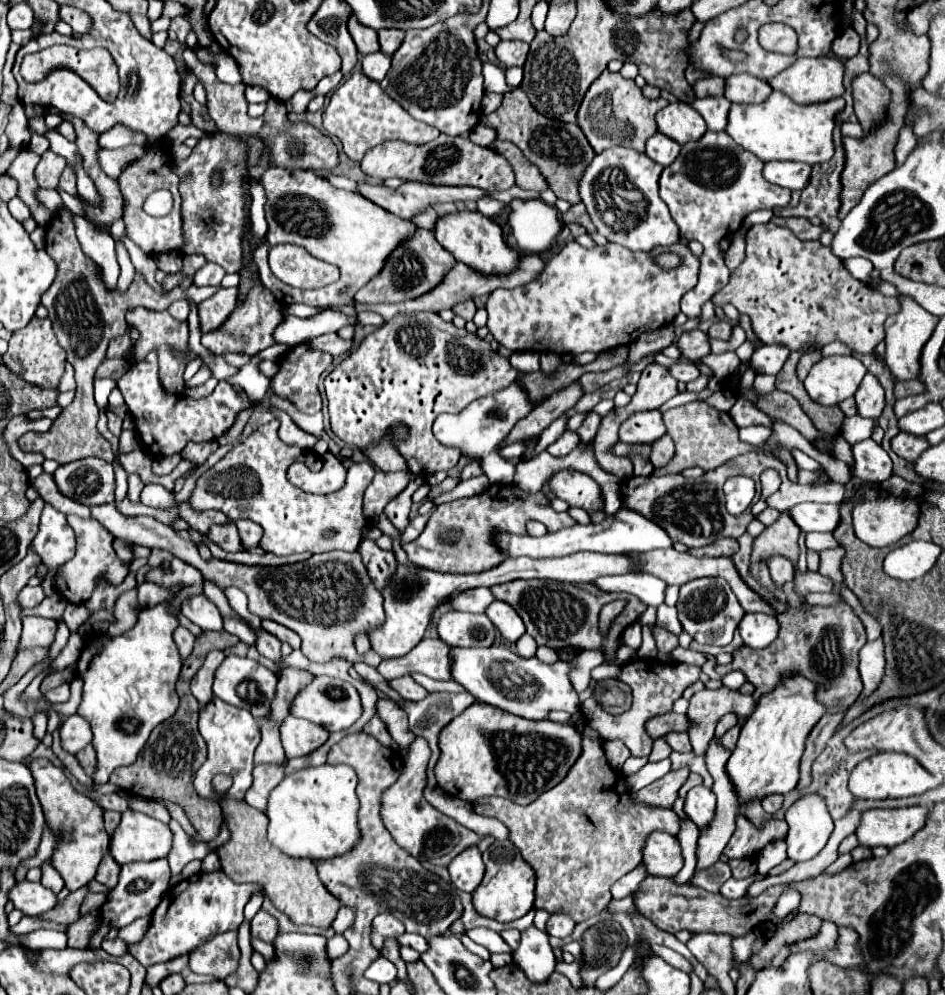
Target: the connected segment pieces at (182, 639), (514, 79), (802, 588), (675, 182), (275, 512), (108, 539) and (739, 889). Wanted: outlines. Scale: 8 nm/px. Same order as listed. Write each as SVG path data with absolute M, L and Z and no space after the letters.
M177 627L177 629L175 629L175 633L173 633L173 639L175 639L177 647L179 647L181 657L183 657L183 659L185 659L185 657L189 657L189 653L193 651L195 637L193 637L185 627Z
M511 67L511 69L505 71L505 77L507 77L507 85L515 89L515 87L519 87L521 81L523 81L523 69L519 69L519 67Z
M808 571L805 575L797 575L797 593L807 595L813 591L831 591L833 581L829 577L822 576L819 572Z
M707 131L699 141L683 145L679 157L665 167L659 177L659 195L667 203L671 217L679 227L679 235L687 241L699 241L703 245L699 283L681 299L681 311L689 319L697 319L703 303L729 283L731 271L723 261L719 241L735 233L751 211L789 205L791 191L769 185L769 181L761 177L761 169L763 161L741 149L741 145L737 145L725 131Z
M279 421L261 425L243 443L235 445L215 467L205 471L197 479L197 489L191 495L191 505L195 509L217 509L229 519L251 519L263 527L263 537L259 547L275 555L289 553L325 553L333 549L357 551L363 539L363 531L371 525L371 519L363 511L363 493L369 487L375 467L371 463L353 463L347 471L345 485L327 495L307 493L287 479L289 465L303 461L311 471L323 467L323 459L299 447L289 447L277 437Z
M67 515L67 523L75 531L77 549L75 549L75 557L67 561L65 565L61 565L61 569L57 569L55 588L57 587L69 603L81 604L91 597L93 589L101 583L101 579L105 585L119 585L127 575L127 565L123 565L119 557L115 555L113 535L99 521L81 519L77 515Z
M749 877L749 879L729 879L729 881L725 881L723 885L721 885L721 895L723 897L727 897L727 899L739 899L739 897L743 897L745 895L745 891L747 891L747 887L753 883L753 879Z

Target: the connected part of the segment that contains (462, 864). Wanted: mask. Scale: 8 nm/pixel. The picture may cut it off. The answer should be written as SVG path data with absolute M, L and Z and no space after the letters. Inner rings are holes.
M471 847L465 849L465 853L457 855L449 865L449 873L457 889L473 893L473 889L477 889L477 885L481 885L485 877L485 863L481 859L479 849Z

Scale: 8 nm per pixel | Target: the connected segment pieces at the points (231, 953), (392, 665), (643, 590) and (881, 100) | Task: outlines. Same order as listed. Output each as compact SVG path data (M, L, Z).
M237 931L219 933L205 945L199 945L189 953L189 969L193 973L211 975L215 979L229 977L239 963L241 951L237 945Z
M423 639L409 655L397 659L383 659L377 671L389 681L395 677L423 673L431 679L451 679L449 645L441 639Z
M629 573L629 575L613 575L613 577L599 577L595 585L601 591L623 591L629 595L639 597L645 605L657 607L665 601L667 583L651 573Z
M863 73L853 83L853 99L855 99L855 115L863 129L875 129L877 123L885 121L885 105L889 105L889 93L885 93L885 85L871 77L871 73Z

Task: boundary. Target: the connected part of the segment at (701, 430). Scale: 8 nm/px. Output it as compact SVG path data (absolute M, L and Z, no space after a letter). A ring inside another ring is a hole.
M687 403L681 407L669 409L663 415L663 421L665 421L667 433L675 441L675 457L663 469L653 469L653 475L657 475L657 477L681 473L687 467L701 467L701 469L709 471L751 449L749 445L739 441L737 425L733 423L729 413L721 413L705 403Z

